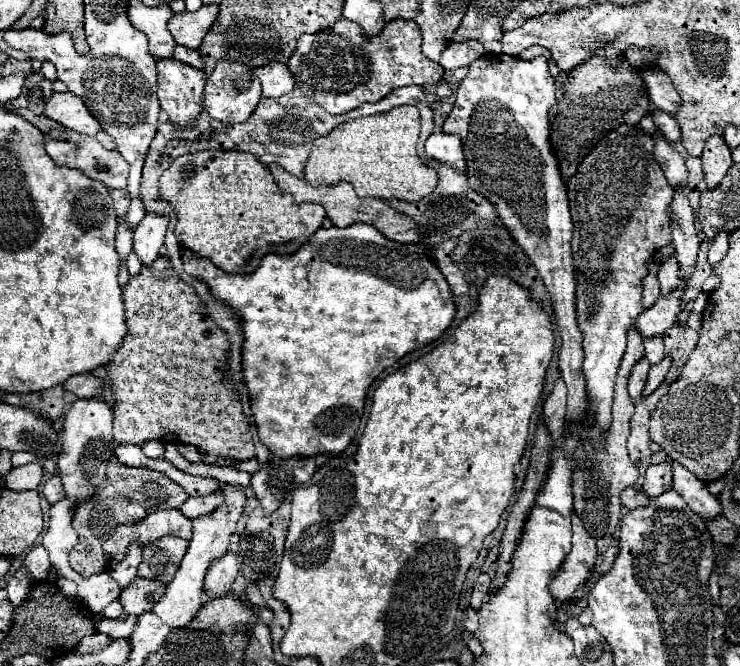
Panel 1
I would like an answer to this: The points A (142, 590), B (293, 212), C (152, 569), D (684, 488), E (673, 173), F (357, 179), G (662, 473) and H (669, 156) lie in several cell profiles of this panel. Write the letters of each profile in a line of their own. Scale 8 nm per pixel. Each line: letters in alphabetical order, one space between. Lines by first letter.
A
B
C
D
E H
F
G

